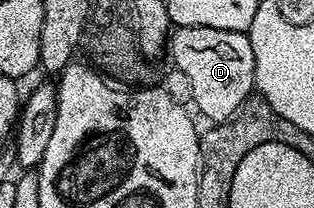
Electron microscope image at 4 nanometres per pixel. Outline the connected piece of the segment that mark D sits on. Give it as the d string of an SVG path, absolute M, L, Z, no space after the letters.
M176 27L169 37L169 56L170 52L180 74L187 79L187 84L191 87L191 96L195 99L200 114L208 116L211 122L230 121L247 97L252 95L255 88L255 59L251 38L247 32Z

